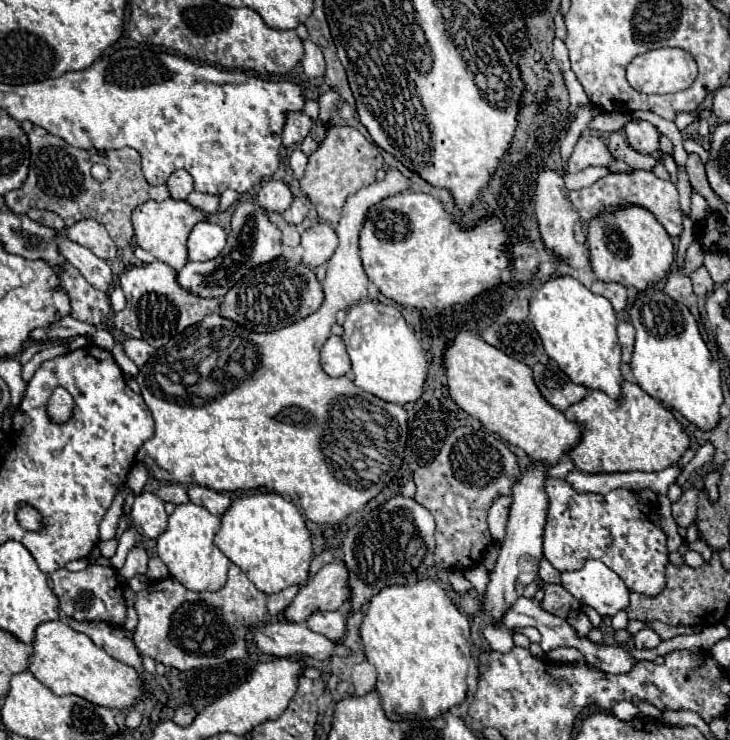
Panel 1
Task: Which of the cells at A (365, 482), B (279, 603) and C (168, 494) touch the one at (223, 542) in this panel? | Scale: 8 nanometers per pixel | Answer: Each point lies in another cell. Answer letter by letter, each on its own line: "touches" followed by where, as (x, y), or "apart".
A: touches (286, 498)
B: touches (284, 589)
C: apart

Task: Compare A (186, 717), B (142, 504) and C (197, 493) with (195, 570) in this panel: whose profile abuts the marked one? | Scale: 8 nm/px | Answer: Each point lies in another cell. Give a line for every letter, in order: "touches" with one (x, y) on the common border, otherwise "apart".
A: apart
B: touches (165, 528)
C: touches (205, 508)

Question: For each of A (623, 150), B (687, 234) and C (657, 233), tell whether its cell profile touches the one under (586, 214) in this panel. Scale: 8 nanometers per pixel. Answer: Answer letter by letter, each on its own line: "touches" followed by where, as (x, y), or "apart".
A: touches (642, 168)
B: touches (682, 225)
C: touches (634, 206)

